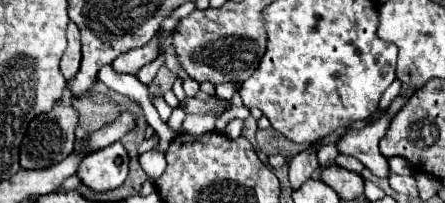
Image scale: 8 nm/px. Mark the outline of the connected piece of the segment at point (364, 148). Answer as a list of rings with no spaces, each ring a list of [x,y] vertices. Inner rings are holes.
[[[384,115],[382,119],[378,119],[372,125],[366,125],[364,129],[350,129],[336,141],[336,147],[342,155],[358,157],[364,163],[364,167],[368,167],[372,173],[388,177],[386,157],[382,157],[378,149],[378,141],[384,137],[388,125],[390,119]]]

